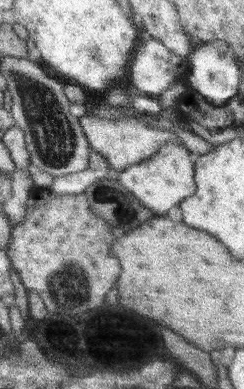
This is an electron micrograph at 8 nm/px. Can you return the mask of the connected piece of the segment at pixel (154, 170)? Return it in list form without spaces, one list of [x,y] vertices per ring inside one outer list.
[[[167,140],[153,152],[153,155],[132,166],[127,166],[119,172],[116,180],[131,195],[149,210],[153,210],[155,216],[164,217],[168,209],[179,205],[183,198],[193,195],[196,185],[194,184],[194,157],[183,144],[175,144]]]

